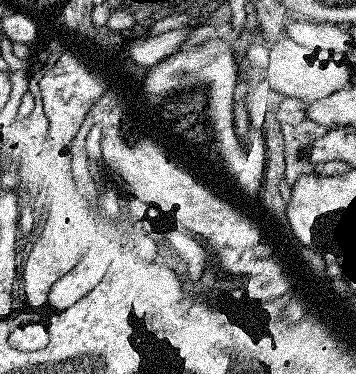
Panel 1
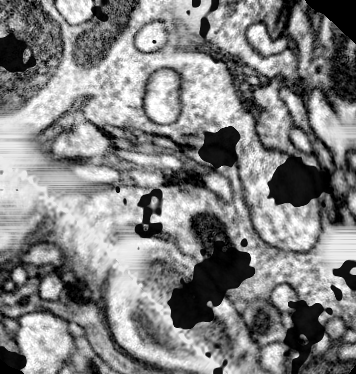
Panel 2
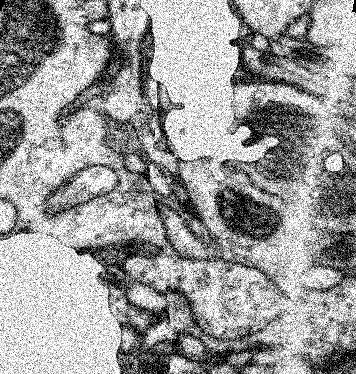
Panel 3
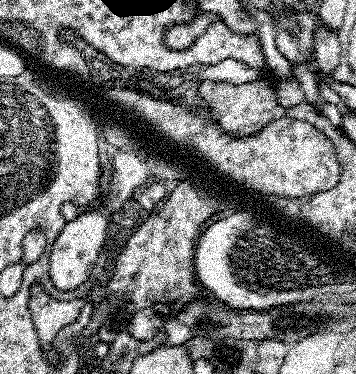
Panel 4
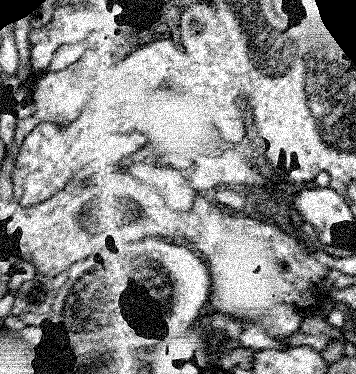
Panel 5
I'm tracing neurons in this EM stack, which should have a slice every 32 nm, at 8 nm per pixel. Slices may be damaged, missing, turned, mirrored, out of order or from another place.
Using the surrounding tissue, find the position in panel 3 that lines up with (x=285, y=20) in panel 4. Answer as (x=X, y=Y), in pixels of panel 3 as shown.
(x=151, y=365)

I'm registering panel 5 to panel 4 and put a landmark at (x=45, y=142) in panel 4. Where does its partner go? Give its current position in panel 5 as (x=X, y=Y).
(x=325, y=110)

